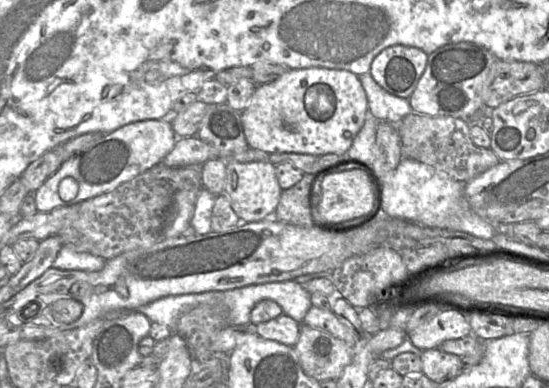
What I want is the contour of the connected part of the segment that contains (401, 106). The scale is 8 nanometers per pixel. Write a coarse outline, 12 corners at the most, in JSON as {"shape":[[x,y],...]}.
{"shape":[[369,73],[358,76],[368,114],[397,125],[413,113],[408,99],[384,90]]}

